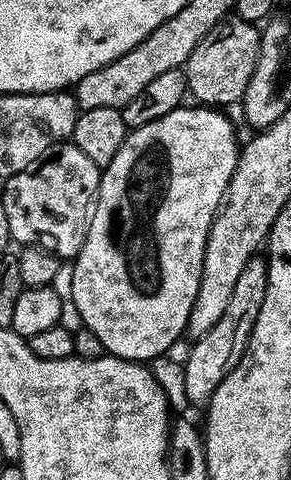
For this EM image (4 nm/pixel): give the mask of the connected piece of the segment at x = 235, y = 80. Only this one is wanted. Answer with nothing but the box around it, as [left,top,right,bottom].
[183,17,261,109]

